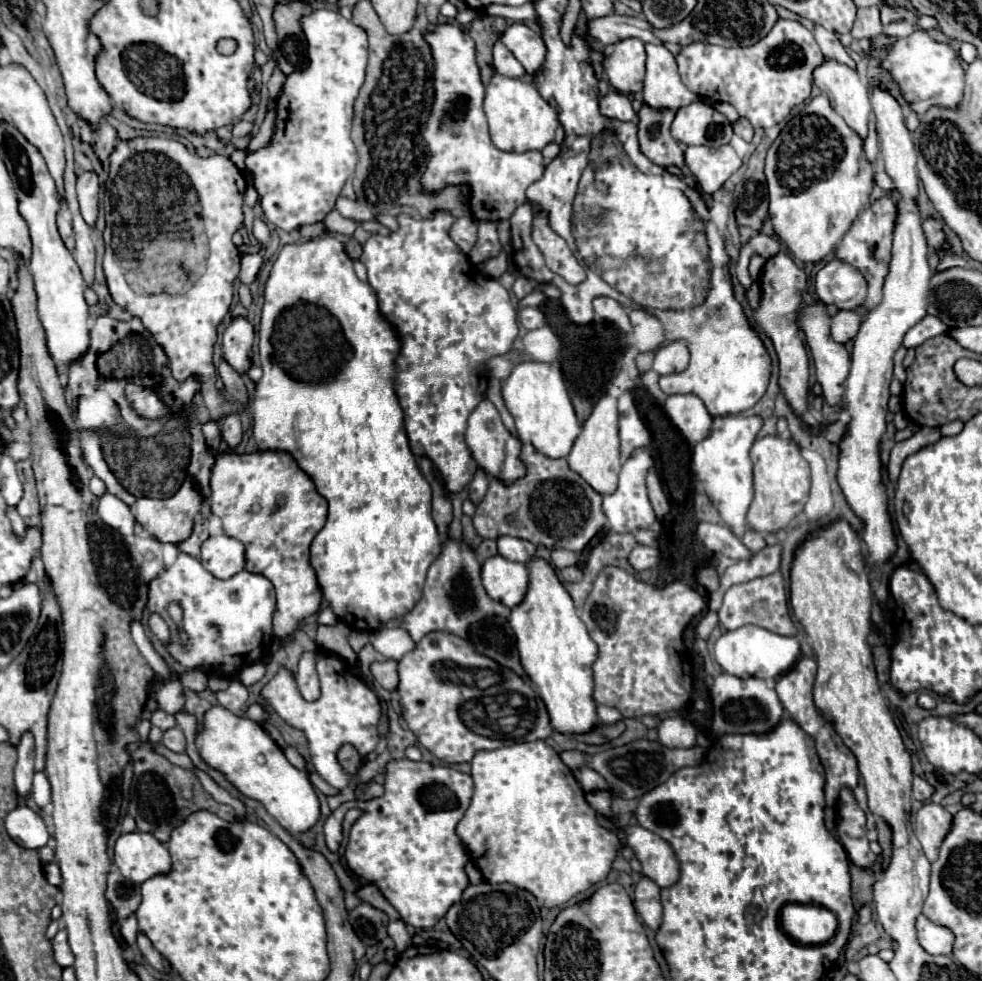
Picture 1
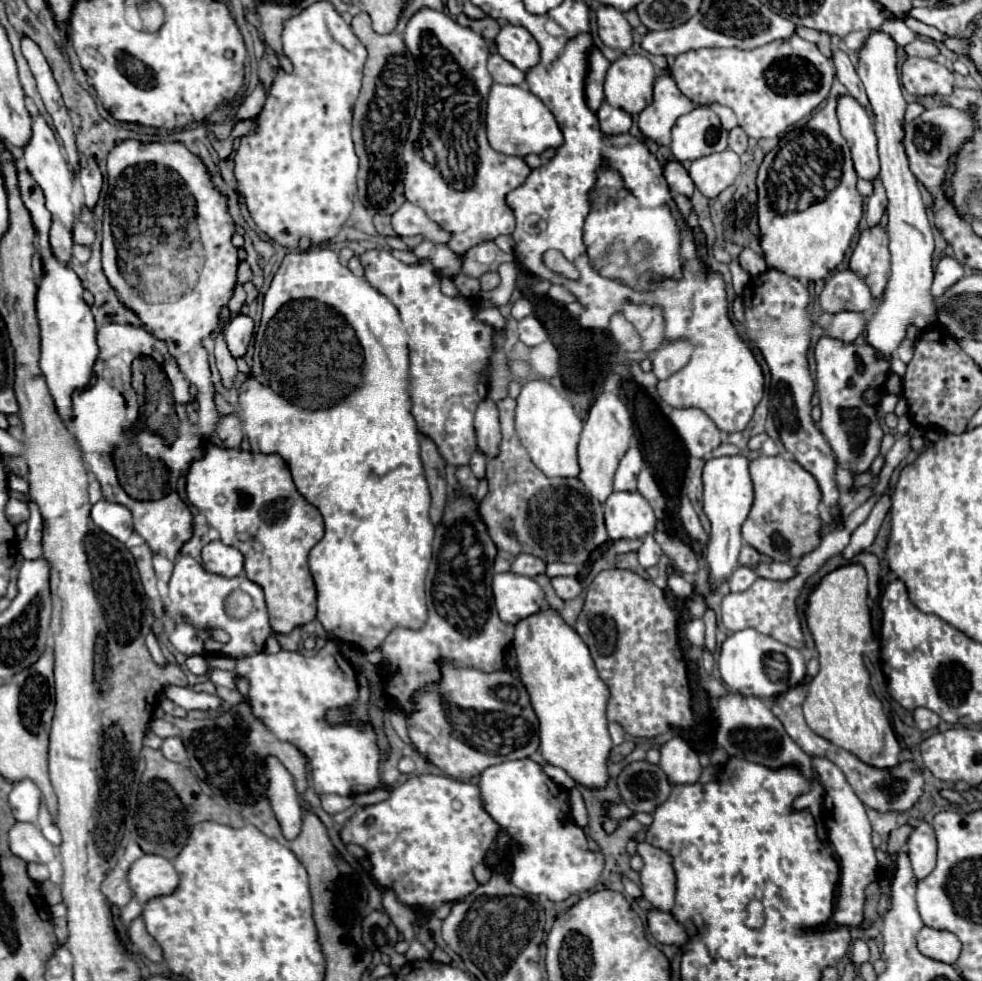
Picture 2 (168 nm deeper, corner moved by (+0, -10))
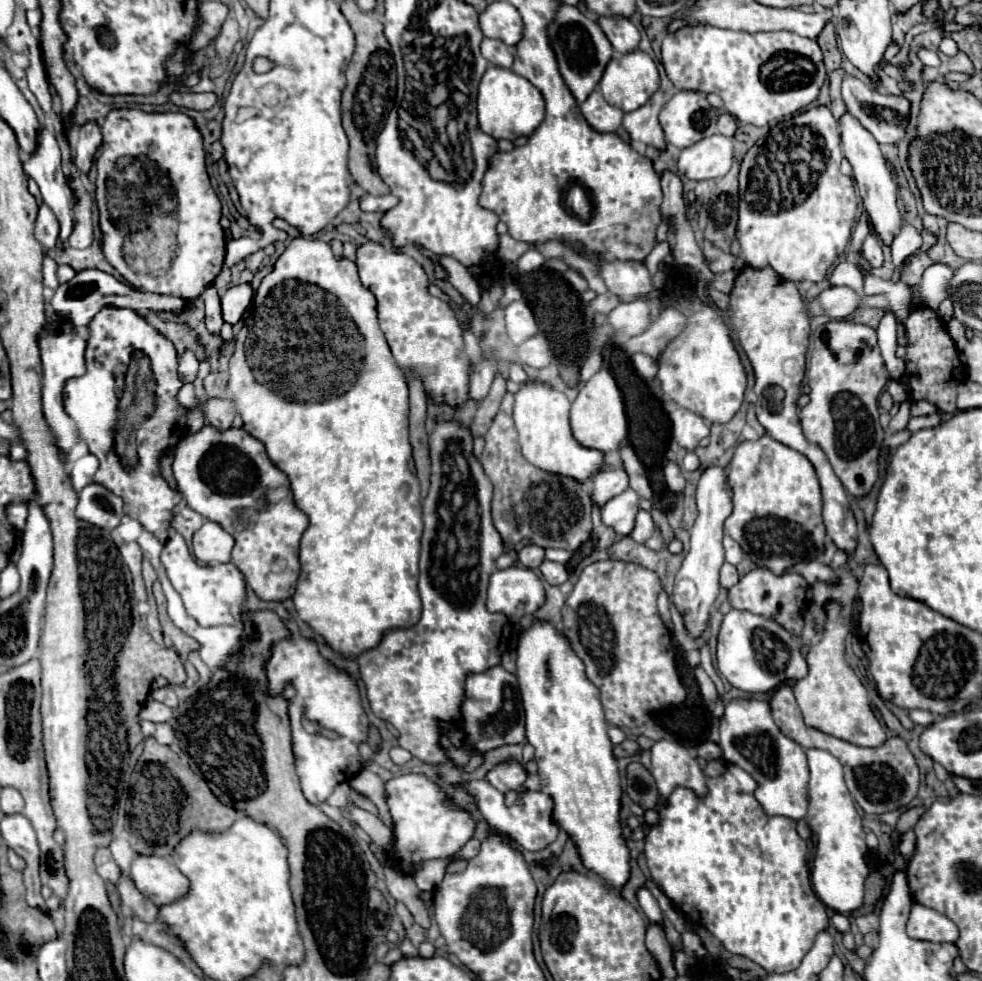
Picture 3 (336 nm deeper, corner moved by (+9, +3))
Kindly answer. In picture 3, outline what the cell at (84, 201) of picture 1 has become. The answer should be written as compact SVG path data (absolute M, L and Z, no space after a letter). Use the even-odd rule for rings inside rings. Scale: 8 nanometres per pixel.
M88 122L88 124L80 126L78 144L74 148L74 154L76 154L74 156L74 164L84 174L88 174L88 170L92 166L92 160L94 160L94 154L96 154L96 148L100 146L100 142L102 142L102 134L100 134L98 124Z

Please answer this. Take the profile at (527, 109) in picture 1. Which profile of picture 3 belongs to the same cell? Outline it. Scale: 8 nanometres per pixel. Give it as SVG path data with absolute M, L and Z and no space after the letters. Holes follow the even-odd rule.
M488 66L478 86L478 122L480 128L494 136L496 140L516 140L520 136L530 136L538 124L542 124L544 116L544 100L542 94L522 76L514 74L508 68Z

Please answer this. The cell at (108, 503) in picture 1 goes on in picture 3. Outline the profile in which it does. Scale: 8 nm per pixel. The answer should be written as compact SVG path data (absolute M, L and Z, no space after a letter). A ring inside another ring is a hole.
M88 484L78 494L76 516L100 528L116 528L122 518L122 498L100 484Z

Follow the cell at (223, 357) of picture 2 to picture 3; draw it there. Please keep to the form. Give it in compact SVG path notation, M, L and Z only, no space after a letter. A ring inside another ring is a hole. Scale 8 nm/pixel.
M208 286L202 294L204 298L204 304L206 304L206 328L210 334L220 334L220 328L224 324L222 320L222 314L220 314L220 298L216 294L216 288L214 286Z

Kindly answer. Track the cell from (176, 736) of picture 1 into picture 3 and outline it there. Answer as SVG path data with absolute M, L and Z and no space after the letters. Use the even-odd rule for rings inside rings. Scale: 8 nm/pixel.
M156 724L156 734L154 738L160 742L160 744L172 744L174 740L174 730L170 728L170 724Z

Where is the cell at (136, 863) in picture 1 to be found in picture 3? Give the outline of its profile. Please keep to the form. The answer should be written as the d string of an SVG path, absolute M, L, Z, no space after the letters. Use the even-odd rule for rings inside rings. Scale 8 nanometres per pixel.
M136 856L130 878L134 886L156 906L170 904L188 892L188 878L180 874L170 858L162 856Z

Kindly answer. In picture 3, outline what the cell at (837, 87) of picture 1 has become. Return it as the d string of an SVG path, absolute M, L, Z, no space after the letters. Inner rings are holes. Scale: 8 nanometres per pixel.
M844 112L840 116L838 124L840 124L840 134L842 134L844 156L854 168L854 180L858 184L864 210L868 212L868 218L874 226L874 232L878 236L882 236L882 240L886 244L890 244L892 238L902 228L902 214L900 214L898 200L896 200L896 184L894 184L892 174L886 166L886 160L880 152L880 144L874 140L874 136L870 136L870 132L866 128L862 128L862 124L858 124L858 120L854 120L854 116L850 116L850 112Z

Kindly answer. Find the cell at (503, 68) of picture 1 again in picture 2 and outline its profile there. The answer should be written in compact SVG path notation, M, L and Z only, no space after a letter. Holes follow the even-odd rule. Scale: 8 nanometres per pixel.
M493 53L489 57L489 73L493 77L495 83L503 83L503 85L521 85L525 81L525 73L519 71L513 63L505 61L499 53Z

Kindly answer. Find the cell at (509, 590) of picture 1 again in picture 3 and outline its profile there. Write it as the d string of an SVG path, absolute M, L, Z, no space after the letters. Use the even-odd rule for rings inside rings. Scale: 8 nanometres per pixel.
M518 564L496 570L488 582L488 610L502 612L510 622L534 614L544 604L544 588L540 578Z

